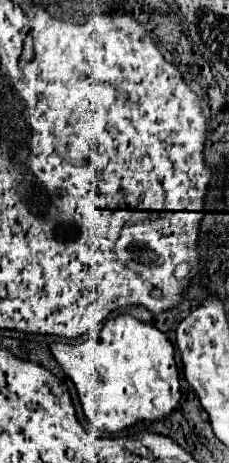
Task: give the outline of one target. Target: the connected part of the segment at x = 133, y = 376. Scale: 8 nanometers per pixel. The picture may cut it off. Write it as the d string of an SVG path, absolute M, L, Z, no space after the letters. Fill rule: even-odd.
M130 313L118 315L116 321L106 321L98 333L98 339L86 339L82 343L52 343L50 351L64 369L64 373L74 381L84 415L98 431L118 433L138 421L162 421L178 407L180 383L178 367L174 361L174 345L160 329L150 323L142 323Z

